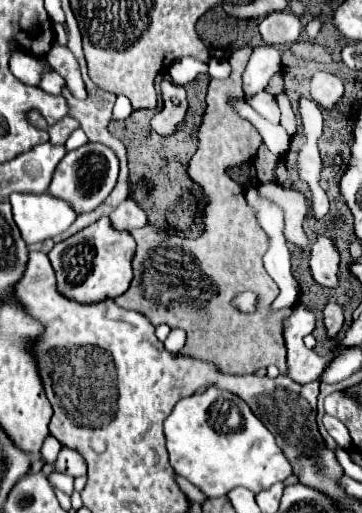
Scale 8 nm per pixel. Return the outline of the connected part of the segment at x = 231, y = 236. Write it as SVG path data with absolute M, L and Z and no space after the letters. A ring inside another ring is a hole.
M251 47L237 49L229 57L229 63L233 67L233 73L229 75L229 79L211 81L209 83L207 109L203 113L203 123L201 123L201 127L197 131L199 147L197 147L195 155L189 161L189 179L201 187L201 191L205 195L205 203L207 203L205 205L205 229L203 229L201 237L199 239L189 239L189 241L165 241L165 231L159 231L153 225L145 225L141 229L133 229L131 235L136 241L135 259L133 259L135 279L133 279L133 285L129 287L127 293L115 297L115 303L119 307L143 313L153 325L167 323L169 327L183 329L187 333L187 343L179 351L179 355L213 363L217 367L217 371L225 371L225 373L231 373L231 375L255 373L257 369L265 369L269 365L277 365L281 373L287 371L285 343L283 343L283 335L281 335L281 321L283 321L283 315L289 313L289 309L283 309L283 311L273 313L273 315L269 313L269 303L279 295L279 287L267 275L267 271L263 269L263 261L261 261L263 253L269 247L269 237L259 227L253 209L245 201L245 189L225 175L227 165L241 165L245 161L252 161L261 145L261 135L255 129L255 125L251 121L239 117L227 103L229 95L243 97L241 75L245 71L249 55L251 55ZM165 289L167 289L167 303L161 303L159 299L161 299L161 295L165 297ZM239 291L255 291L255 293L259 293L261 309L255 315L241 315L229 305L229 301ZM175 299L179 299L179 301L195 301L195 303L199 303L199 305L203 303L203 305L201 307L193 307L193 303L173 303Z

